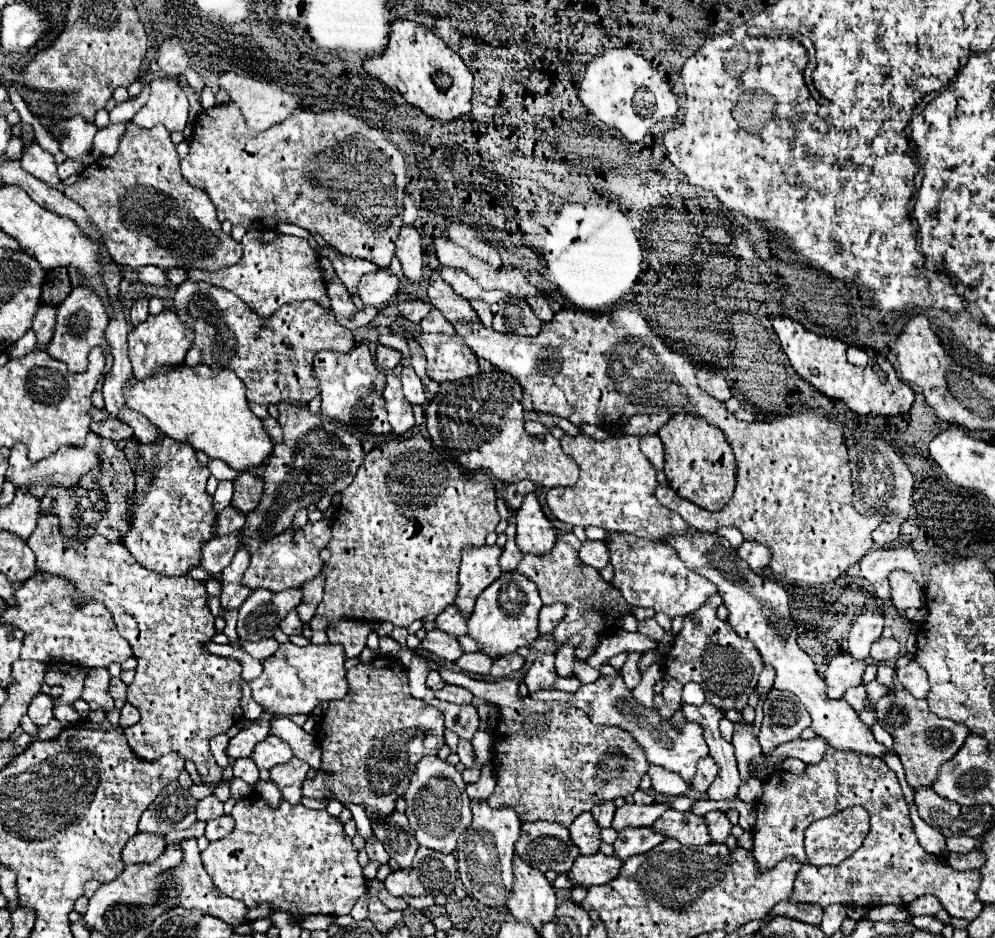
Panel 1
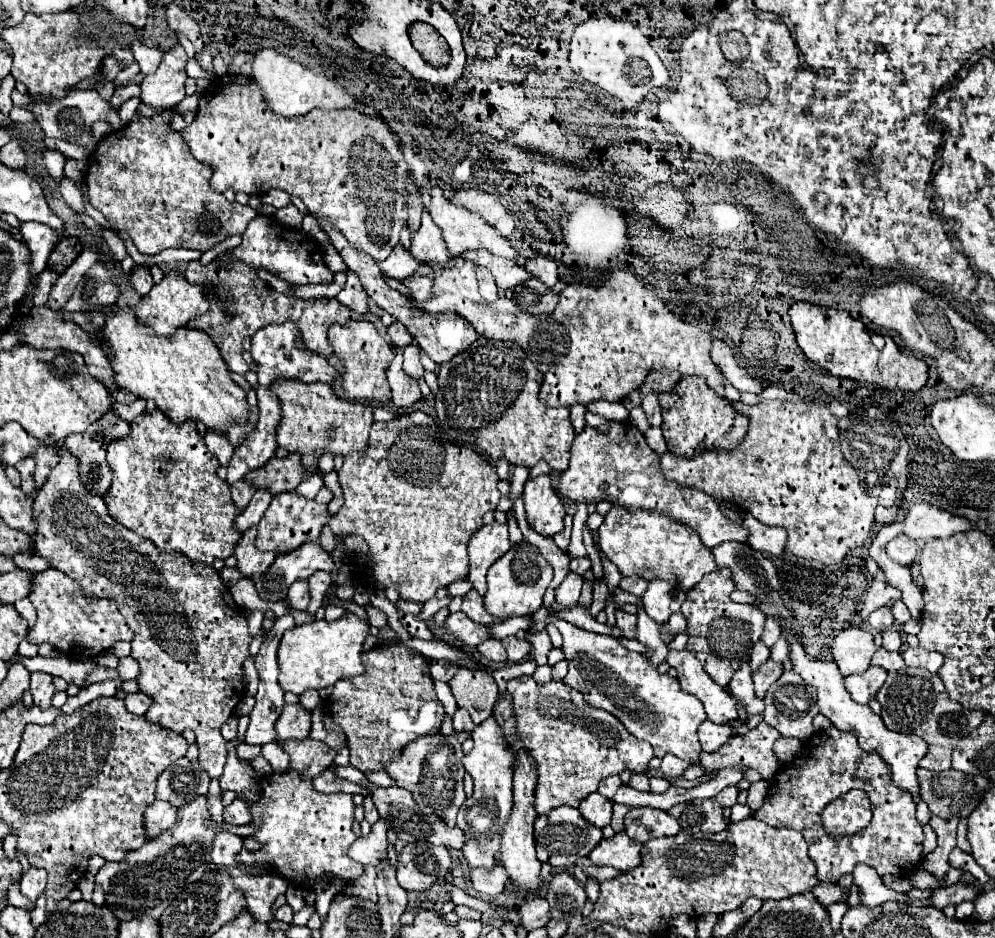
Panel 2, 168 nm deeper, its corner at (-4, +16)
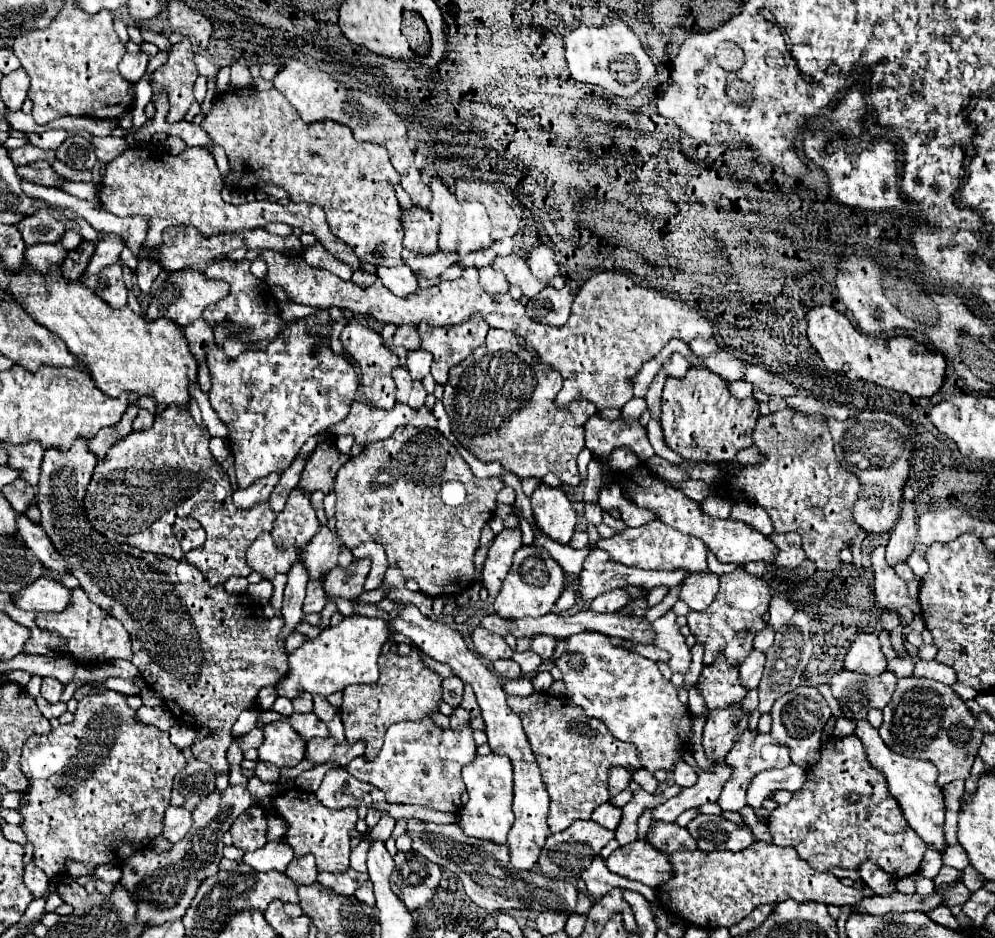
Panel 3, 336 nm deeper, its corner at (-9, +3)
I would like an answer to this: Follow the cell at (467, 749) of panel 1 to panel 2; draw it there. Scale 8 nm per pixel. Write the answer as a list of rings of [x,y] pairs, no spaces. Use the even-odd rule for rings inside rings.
[[[459,708],[453,716],[453,728],[455,728],[455,732],[463,732],[463,730],[471,732],[475,728],[475,724],[471,722],[471,716],[467,716],[467,712]]]

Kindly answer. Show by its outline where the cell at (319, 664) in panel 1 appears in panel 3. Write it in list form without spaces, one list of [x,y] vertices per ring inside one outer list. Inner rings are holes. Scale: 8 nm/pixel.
[[[344,617],[336,627],[326,627],[318,637],[308,639],[302,647],[290,653],[290,671],[276,685],[276,693],[288,699],[296,699],[300,693],[328,697],[336,691],[344,691],[352,683],[376,683],[378,681],[378,655],[388,639],[388,625],[374,617]]]

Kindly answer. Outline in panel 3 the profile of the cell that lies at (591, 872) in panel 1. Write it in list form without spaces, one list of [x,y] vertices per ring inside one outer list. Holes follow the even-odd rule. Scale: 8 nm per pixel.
[[[644,839],[632,841],[624,847],[618,847],[608,859],[606,867],[626,879],[640,881],[652,889],[672,877],[672,867],[668,855],[658,853]]]

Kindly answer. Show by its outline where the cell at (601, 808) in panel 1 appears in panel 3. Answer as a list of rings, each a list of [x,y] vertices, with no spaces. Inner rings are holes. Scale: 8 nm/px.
[[[624,767],[612,769],[608,783],[610,783],[610,799],[612,799],[614,795],[618,795],[620,791],[624,791],[628,787],[628,783],[630,783],[630,771],[624,769]]]

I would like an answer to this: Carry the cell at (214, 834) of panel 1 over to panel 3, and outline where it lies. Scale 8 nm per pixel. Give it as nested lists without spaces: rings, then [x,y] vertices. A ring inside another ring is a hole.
[[[250,807],[246,813],[242,813],[230,827],[230,833],[234,837],[234,847],[242,851],[256,851],[266,845],[266,817],[264,811],[258,807]]]

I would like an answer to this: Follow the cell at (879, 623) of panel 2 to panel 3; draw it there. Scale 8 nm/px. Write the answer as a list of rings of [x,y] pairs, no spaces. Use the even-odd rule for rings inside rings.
[[[884,611],[884,613],[882,613],[882,617],[880,617],[880,627],[882,627],[882,629],[892,631],[892,629],[896,629],[898,625],[900,625],[900,619],[898,619],[898,615],[896,615],[894,611]]]

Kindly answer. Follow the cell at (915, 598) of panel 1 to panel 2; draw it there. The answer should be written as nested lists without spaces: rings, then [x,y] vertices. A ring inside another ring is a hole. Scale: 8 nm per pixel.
[[[901,534],[887,544],[887,554],[891,560],[895,560],[903,566],[909,566],[911,562],[917,560],[917,544],[909,536]]]

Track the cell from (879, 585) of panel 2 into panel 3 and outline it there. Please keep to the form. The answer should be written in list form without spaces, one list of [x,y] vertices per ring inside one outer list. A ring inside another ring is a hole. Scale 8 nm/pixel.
[[[876,547],[872,551],[872,569],[874,569],[874,593],[876,601],[882,609],[896,611],[900,607],[910,607],[914,613],[920,611],[920,605],[908,597],[904,581],[896,575],[892,567],[888,567],[884,559],[884,547]]]

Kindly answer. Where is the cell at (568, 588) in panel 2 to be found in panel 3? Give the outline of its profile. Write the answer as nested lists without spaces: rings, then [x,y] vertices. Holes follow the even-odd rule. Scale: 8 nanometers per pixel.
[[[592,549],[590,555],[586,557],[584,567],[582,567],[582,573],[580,573],[578,595],[580,595],[580,599],[584,599],[584,601],[592,601],[592,599],[596,599],[598,595],[602,595],[602,593],[606,593],[606,591],[626,589],[628,585],[636,585],[636,587],[642,587],[642,589],[654,589],[654,587],[666,585],[668,589],[672,589],[672,587],[680,585],[680,581],[682,581],[684,577],[686,577],[686,573],[680,573],[680,571],[664,573],[664,571],[644,571],[644,569],[638,569],[638,567],[626,567],[626,565],[620,565],[620,563],[610,561],[608,553],[604,553],[602,549]]]

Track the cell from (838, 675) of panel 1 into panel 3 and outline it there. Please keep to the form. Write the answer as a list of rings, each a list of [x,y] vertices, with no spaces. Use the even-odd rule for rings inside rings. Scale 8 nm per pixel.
[[[860,633],[856,641],[852,641],[846,657],[844,657],[844,669],[864,673],[870,677],[876,677],[886,671],[886,659],[880,651],[880,641],[876,633]]]

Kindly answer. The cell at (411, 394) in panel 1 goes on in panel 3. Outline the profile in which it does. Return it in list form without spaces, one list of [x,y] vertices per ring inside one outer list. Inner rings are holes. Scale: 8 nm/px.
[[[410,351],[408,353],[408,363],[406,369],[410,371],[410,377],[416,381],[422,381],[428,373],[430,373],[430,365],[432,365],[432,355],[428,351]]]

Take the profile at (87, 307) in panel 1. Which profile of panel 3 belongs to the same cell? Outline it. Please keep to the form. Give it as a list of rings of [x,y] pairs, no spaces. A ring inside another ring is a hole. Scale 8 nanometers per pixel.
[[[120,263],[104,267],[98,275],[90,275],[84,285],[92,289],[100,299],[108,301],[112,309],[122,309],[128,305],[128,289],[122,281]]]

